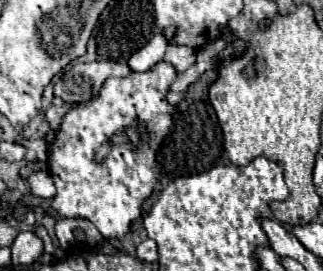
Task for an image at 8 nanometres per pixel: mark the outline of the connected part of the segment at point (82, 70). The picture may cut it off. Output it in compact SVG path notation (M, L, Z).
M92 61L92 63L72 63L64 69L54 85L54 95L66 103L88 101L100 91L102 83L110 77L126 77L132 69L126 63L116 61Z

